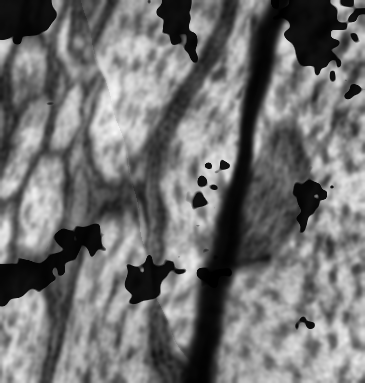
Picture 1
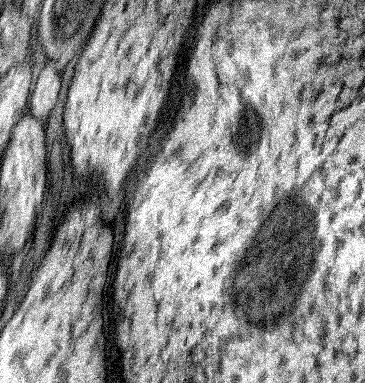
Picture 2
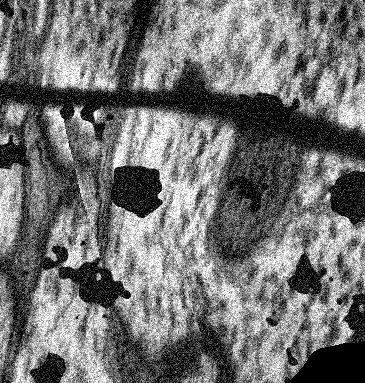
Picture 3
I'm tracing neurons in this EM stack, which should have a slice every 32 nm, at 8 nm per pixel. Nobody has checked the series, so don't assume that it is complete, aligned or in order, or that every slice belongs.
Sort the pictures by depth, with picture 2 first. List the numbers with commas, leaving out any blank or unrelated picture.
2, 1, 3

